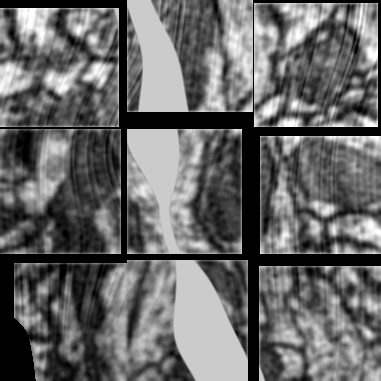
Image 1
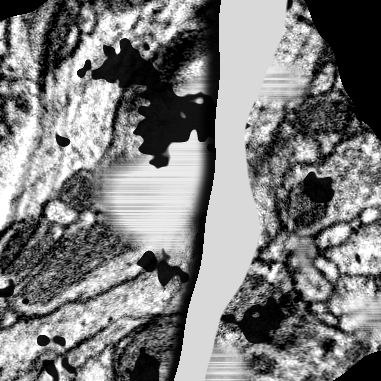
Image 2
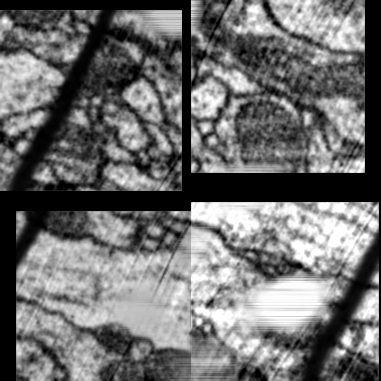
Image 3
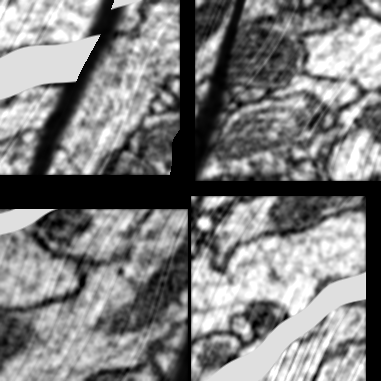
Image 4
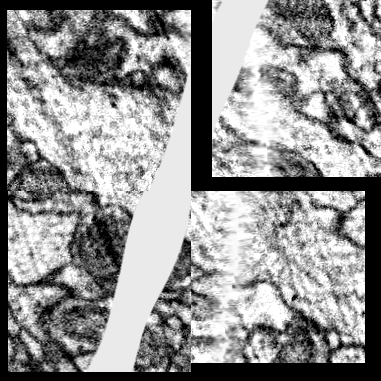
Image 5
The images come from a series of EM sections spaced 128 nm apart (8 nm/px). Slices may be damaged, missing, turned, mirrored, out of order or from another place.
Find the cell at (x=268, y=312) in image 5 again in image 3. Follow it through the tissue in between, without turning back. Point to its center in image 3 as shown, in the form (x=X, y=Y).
(x=205, y=98)

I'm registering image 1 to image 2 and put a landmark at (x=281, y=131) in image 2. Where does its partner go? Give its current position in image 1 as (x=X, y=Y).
(x=237, y=309)

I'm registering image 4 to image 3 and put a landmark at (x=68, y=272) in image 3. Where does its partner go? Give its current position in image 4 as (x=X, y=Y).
(x=302, y=256)

